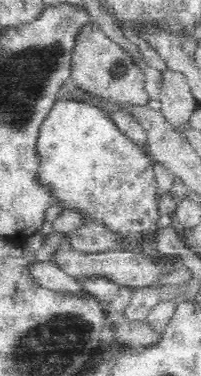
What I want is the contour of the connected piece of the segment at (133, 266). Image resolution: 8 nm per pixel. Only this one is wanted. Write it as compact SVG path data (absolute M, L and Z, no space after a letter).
M72 248L69 250L58 249L53 254L53 259L56 264L58 264L64 271L66 271L66 273L69 273L72 277L75 277L80 283L106 278L108 282L112 282L117 286L122 285L122 287L132 288L146 288L148 286L152 286L153 283L157 281L162 275L166 274L168 271L176 268L177 266L177 264L175 267L156 266L156 258L144 256L142 254L133 254L132 252L124 250L106 250L98 253L83 254L72 250Z

